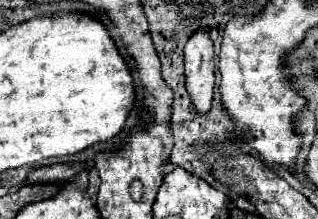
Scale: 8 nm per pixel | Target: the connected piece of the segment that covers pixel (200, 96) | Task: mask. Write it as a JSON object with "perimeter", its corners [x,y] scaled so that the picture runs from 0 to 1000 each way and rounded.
{"perimeter":[[[629,123],[604,151],[579,224],[585,288],[585,406],[623,516],[648,516],[667,489],[673,406],[673,233],[660,132]]]}

